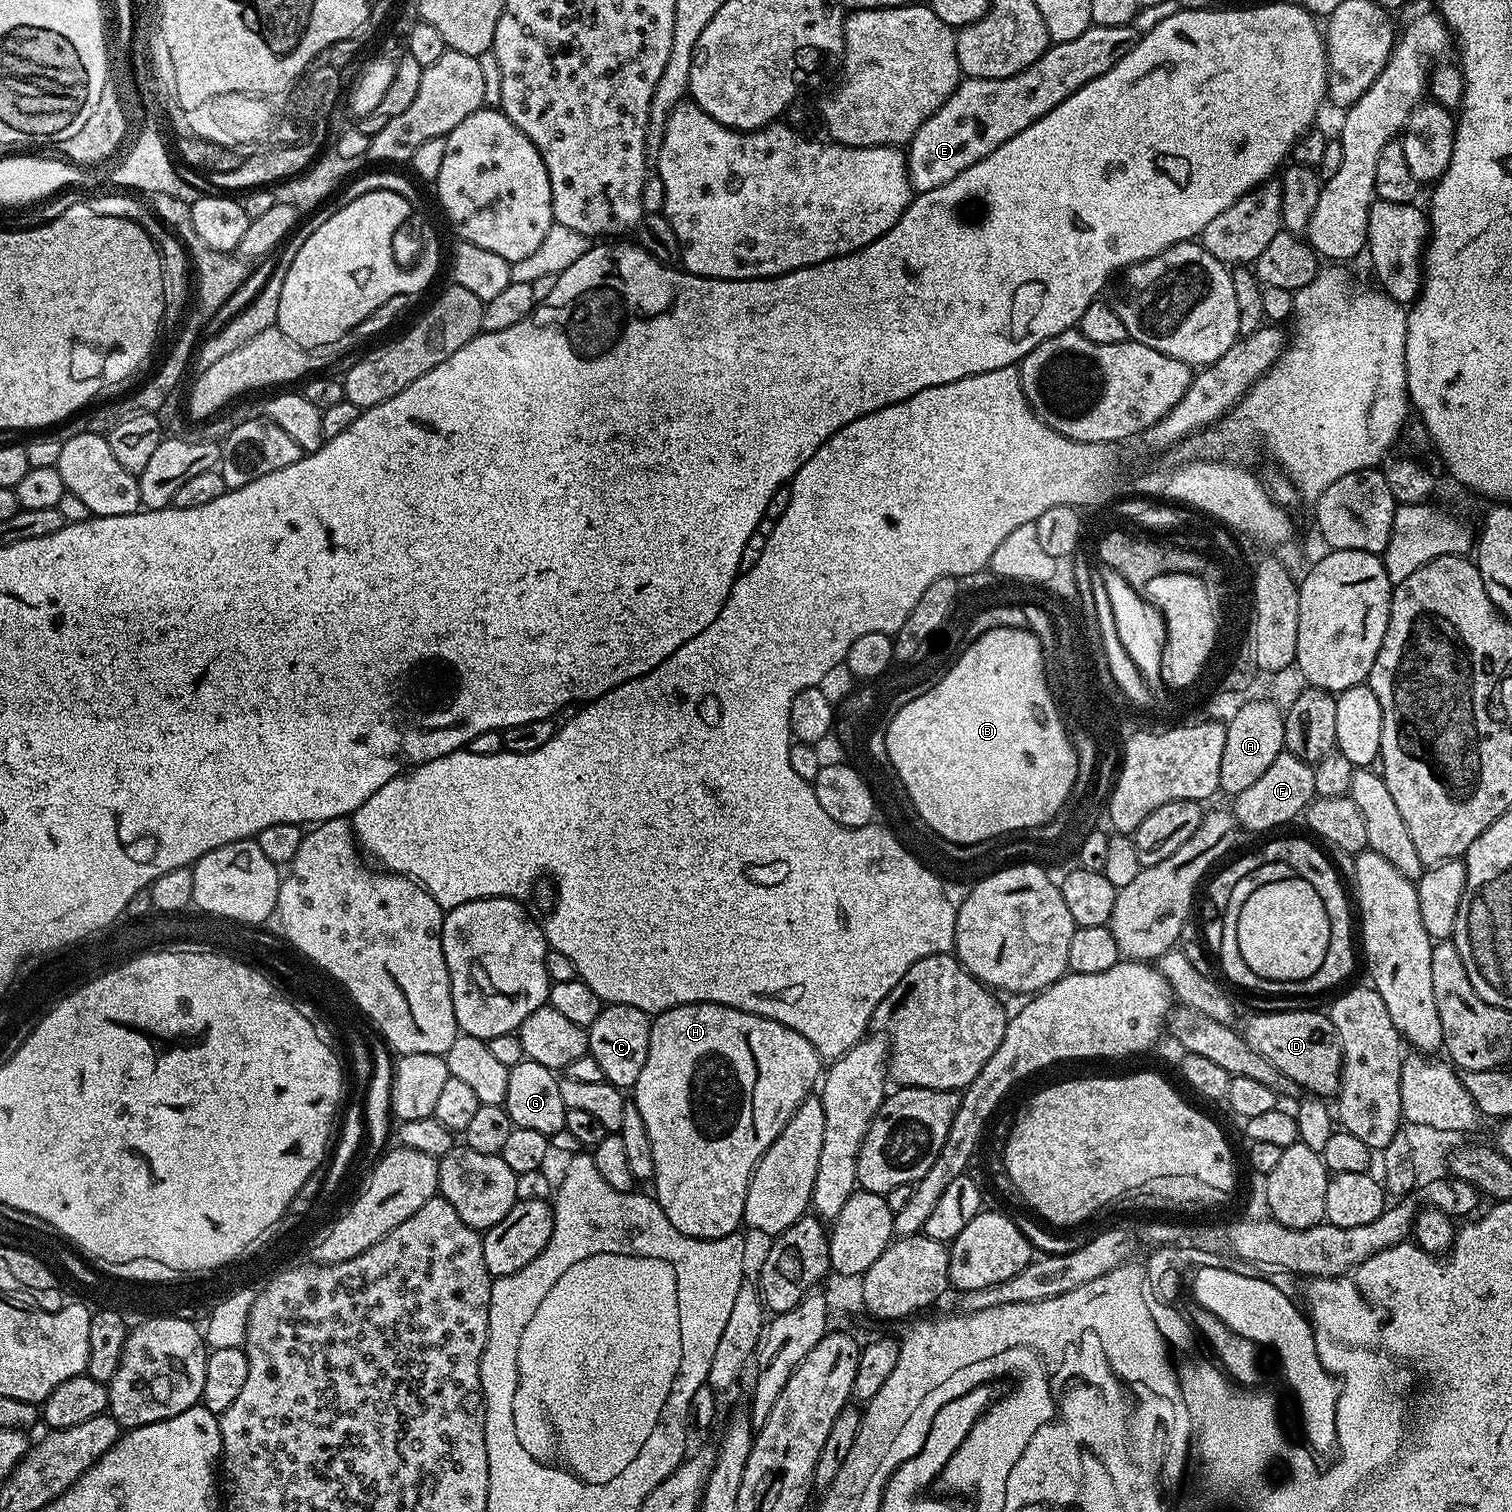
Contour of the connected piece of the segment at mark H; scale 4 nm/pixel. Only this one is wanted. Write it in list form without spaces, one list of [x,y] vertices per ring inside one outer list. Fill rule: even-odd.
[[[706,1003],[683,1004],[659,1013],[652,1020],[646,1066],[638,1074],[634,1103],[646,1122],[654,1150],[654,1199],[670,1223],[699,1240],[733,1235],[744,1219],[748,1183],[756,1163],[821,1076],[822,1061],[814,1046],[802,1034],[764,1016]]]

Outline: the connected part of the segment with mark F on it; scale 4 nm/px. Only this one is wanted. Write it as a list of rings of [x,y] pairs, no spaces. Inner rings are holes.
[[[1283,751],[1278,758],[1274,758],[1270,770],[1254,782],[1254,786],[1242,790],[1242,794],[1234,797],[1234,815],[1237,825],[1248,832],[1268,832],[1271,828],[1280,828],[1288,824],[1296,815],[1303,813],[1316,796],[1314,778],[1316,769],[1311,763],[1294,755],[1290,751]]]

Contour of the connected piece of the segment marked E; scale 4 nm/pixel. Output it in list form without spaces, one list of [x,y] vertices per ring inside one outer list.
[[[1097,24],[1074,42],[1052,44],[1024,72],[1010,78],[961,79],[951,98],[912,135],[906,148],[908,177],[917,193],[929,192],[946,182],[954,182],[962,170],[982,162],[998,146],[1010,142],[1014,134],[1022,134],[1038,118],[1050,114],[1054,106],[1066,102],[1086,82],[1106,74],[1130,50],[1136,47],[1135,27]]]

